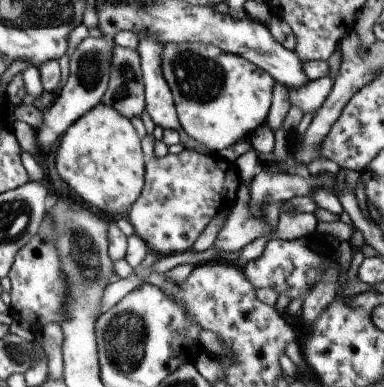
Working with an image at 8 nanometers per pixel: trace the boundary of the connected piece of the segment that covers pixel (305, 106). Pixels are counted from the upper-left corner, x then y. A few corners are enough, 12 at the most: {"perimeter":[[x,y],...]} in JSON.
{"perimeter":[[332,76],[288,88],[290,106],[313,115],[330,94]]}

